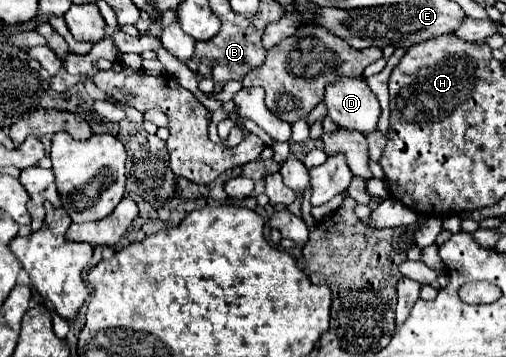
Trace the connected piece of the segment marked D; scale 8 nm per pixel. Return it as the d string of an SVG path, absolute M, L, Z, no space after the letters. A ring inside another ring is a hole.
M343 77L335 85L329 85L325 89L325 103L337 127L363 135L377 129L381 107L363 77Z

